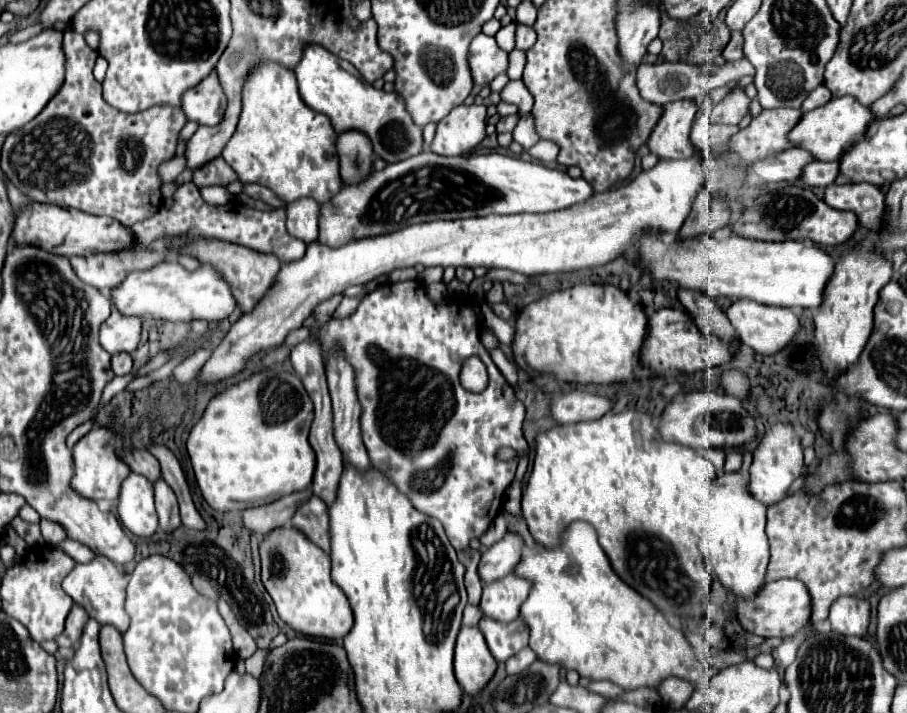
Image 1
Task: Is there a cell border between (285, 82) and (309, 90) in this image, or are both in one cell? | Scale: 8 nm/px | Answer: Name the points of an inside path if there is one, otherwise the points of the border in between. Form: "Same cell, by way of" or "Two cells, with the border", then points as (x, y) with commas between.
Two cells, with the border (293, 69), (303, 102), (310, 109), (327, 115), (331, 126), (337, 134)

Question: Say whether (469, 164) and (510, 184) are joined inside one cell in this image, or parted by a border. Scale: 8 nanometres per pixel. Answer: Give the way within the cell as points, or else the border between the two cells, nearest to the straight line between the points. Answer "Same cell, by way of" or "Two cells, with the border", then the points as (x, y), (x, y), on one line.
Same cell, by way of (490, 170)

